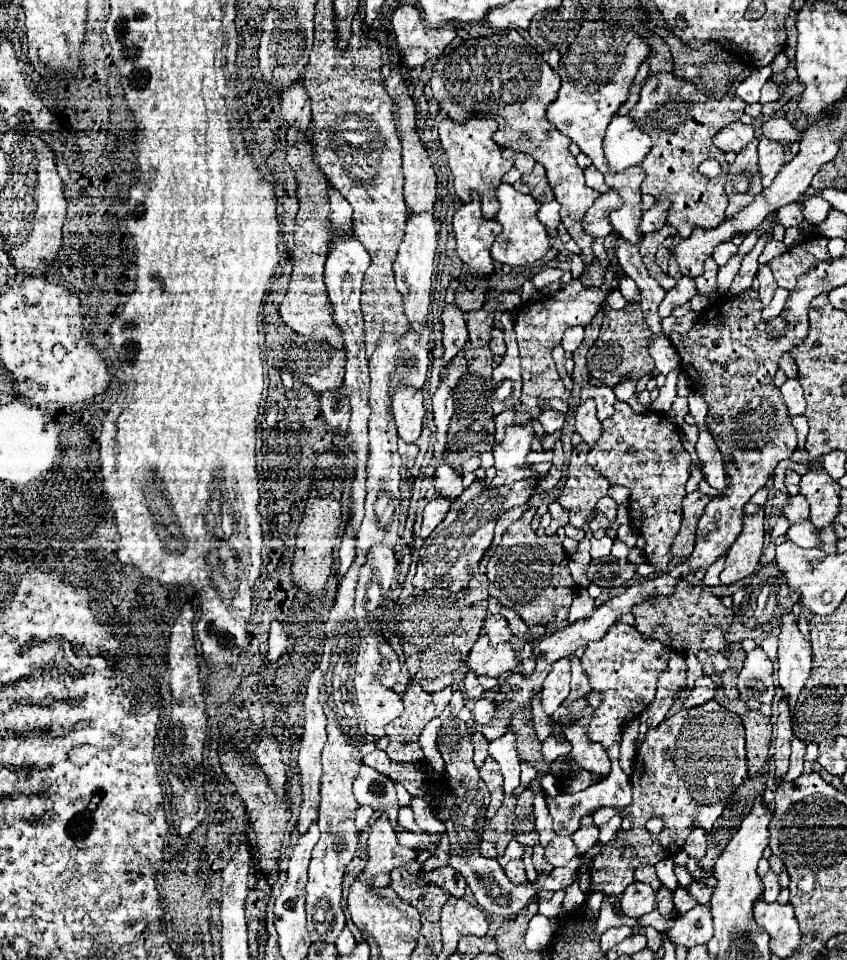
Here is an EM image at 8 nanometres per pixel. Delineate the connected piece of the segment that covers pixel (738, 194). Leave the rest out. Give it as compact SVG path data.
M757 139L749 143L729 165L729 177L725 183L725 193L729 197L727 217L735 215L741 207L753 201L753 197L761 191L761 177L757 171Z

